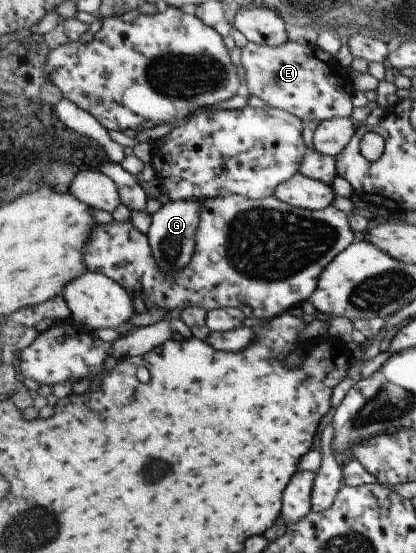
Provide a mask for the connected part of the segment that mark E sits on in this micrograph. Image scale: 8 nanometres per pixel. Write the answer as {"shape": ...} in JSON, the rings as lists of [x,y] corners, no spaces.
{"shape":[[[288,41],[283,45],[258,45],[248,42],[241,49],[247,93],[263,99],[267,105],[297,115],[303,121],[324,122],[333,118],[352,118],[354,81],[350,69],[336,56],[315,44]]]}

